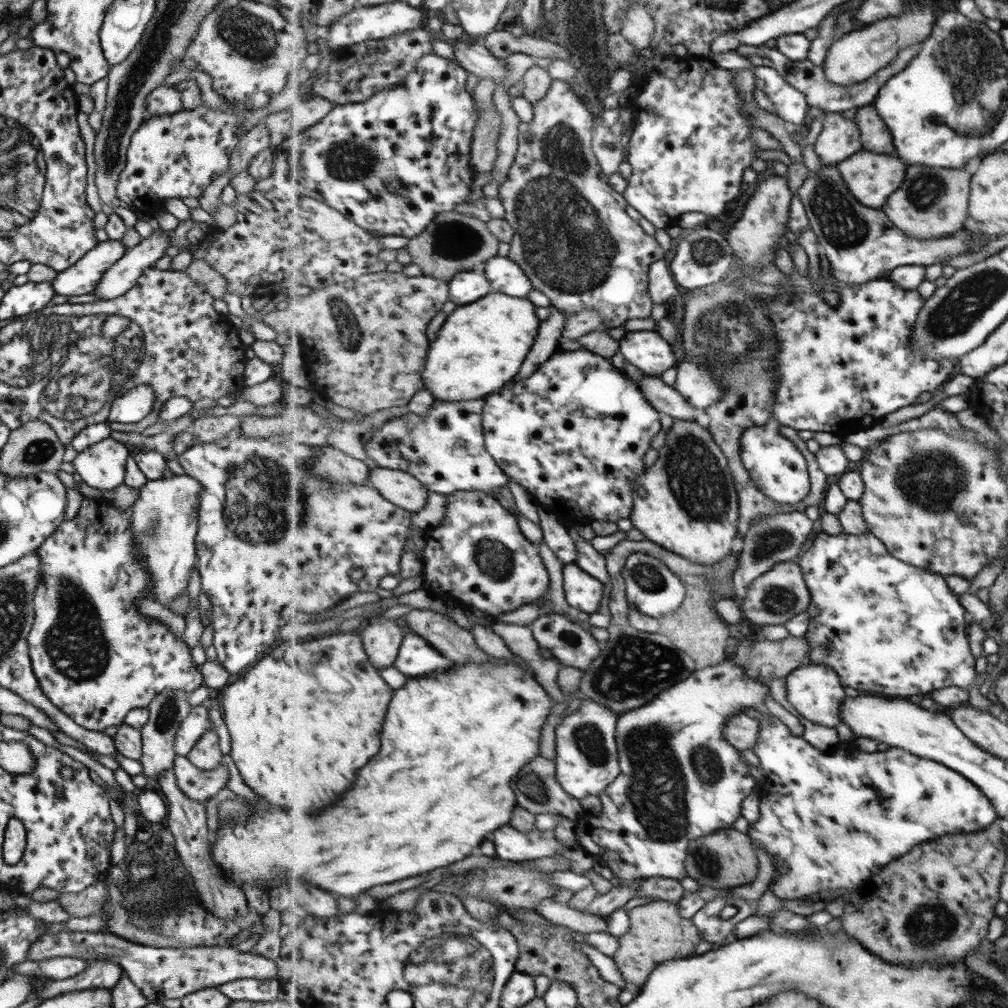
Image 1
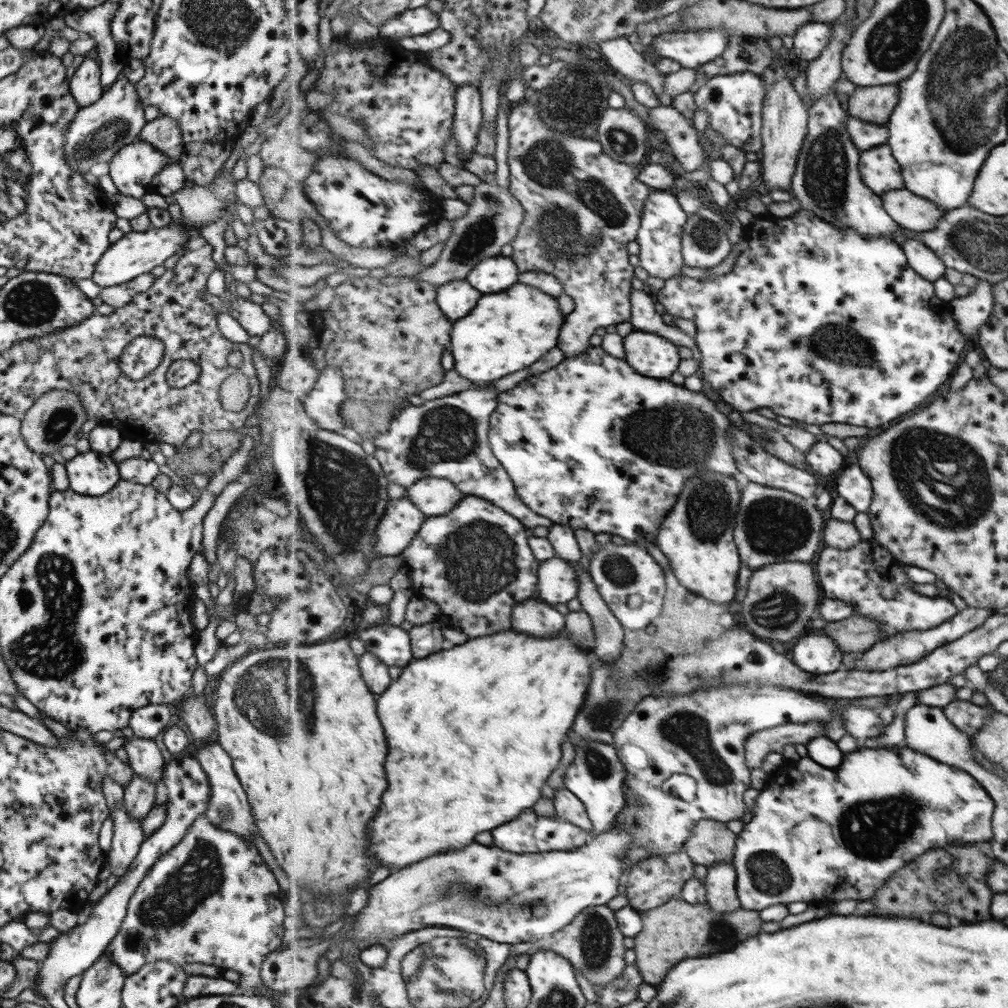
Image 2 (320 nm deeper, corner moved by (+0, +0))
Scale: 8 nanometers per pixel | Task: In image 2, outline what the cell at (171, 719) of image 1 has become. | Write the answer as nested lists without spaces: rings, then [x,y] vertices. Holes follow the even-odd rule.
[[[133,776],[122,792],[122,807],[130,818],[141,820],[154,807],[155,785],[147,779]]]

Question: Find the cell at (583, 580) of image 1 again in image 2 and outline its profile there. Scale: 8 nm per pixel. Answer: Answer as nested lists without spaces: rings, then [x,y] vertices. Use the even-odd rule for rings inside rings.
[[[555,556],[542,561],[539,570],[537,597],[551,605],[568,604],[579,594],[580,580],[569,561]]]

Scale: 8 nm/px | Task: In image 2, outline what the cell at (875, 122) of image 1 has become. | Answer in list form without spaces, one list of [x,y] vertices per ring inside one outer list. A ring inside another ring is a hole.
[[[899,84],[857,86],[847,98],[848,113],[868,123],[885,125],[900,104],[899,88]]]

